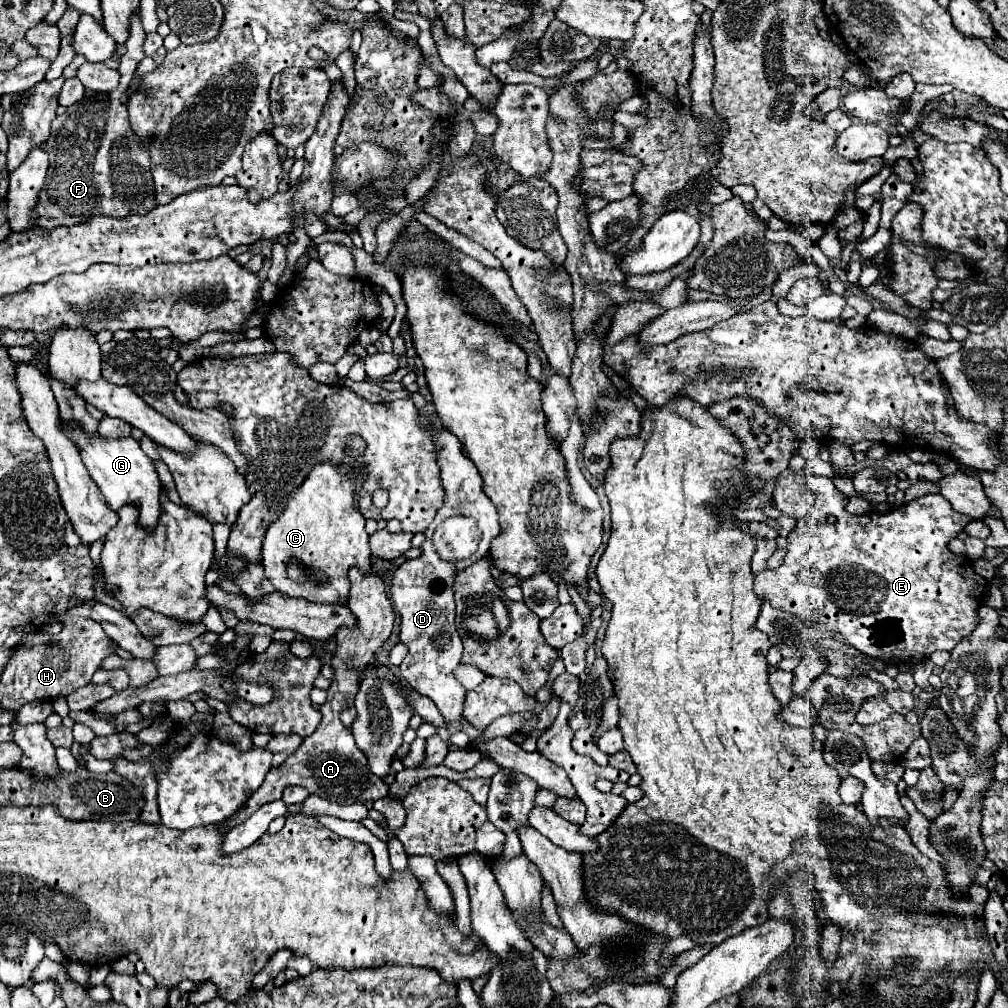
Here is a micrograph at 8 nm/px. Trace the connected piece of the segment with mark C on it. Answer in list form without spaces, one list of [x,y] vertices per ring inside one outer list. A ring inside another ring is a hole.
[[[320,463],[310,471],[308,481],[300,485],[300,491],[292,495],[286,511],[268,529],[262,547],[264,575],[276,591],[288,597],[304,597],[314,603],[346,605],[350,591],[348,569],[358,567],[360,573],[368,573],[370,569],[370,545],[364,529],[366,519],[356,503],[356,495],[360,491],[360,487],[354,485],[356,479],[360,479],[360,473],[342,471],[342,467],[336,467],[334,463]],[[290,561],[312,571],[322,571],[328,581],[292,581],[286,573]]]

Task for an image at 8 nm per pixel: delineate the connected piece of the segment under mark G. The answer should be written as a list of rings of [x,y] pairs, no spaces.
[[[60,419],[62,431],[68,435],[68,439],[78,447],[80,457],[100,489],[104,503],[112,507],[112,511],[118,511],[124,503],[136,503],[140,507],[140,525],[150,529],[158,523],[160,513],[160,491],[162,483],[158,479],[158,473],[154,469],[152,459],[140,449],[140,443],[132,437],[102,437],[100,433],[88,433],[82,429],[78,421],[66,421]]]

